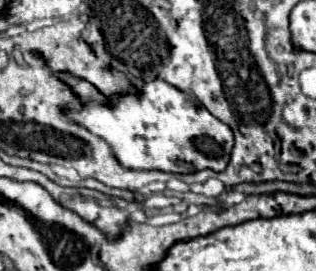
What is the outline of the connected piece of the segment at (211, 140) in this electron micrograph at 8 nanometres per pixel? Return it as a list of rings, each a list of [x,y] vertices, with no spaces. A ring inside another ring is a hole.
[[[59,73],[59,77],[85,101],[79,111],[67,113],[67,117],[89,129],[93,135],[103,137],[123,167],[193,173],[203,169],[225,171],[229,165],[235,145],[231,127],[213,117],[191,93],[183,93],[165,81],[151,81],[141,85],[141,97],[115,97],[111,107],[107,107],[105,97],[87,81],[67,73]]]

